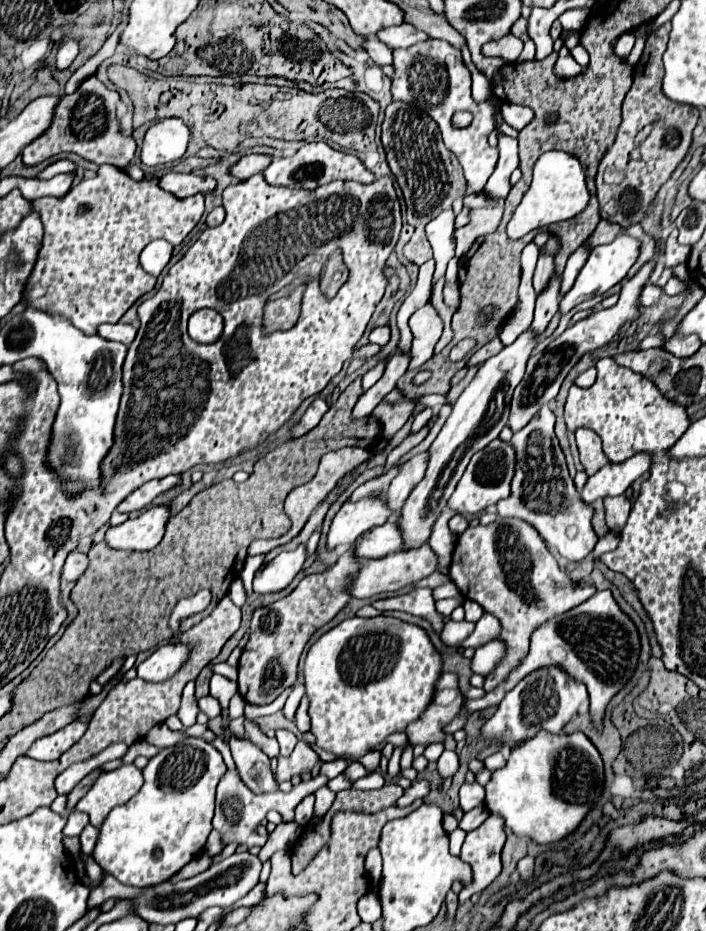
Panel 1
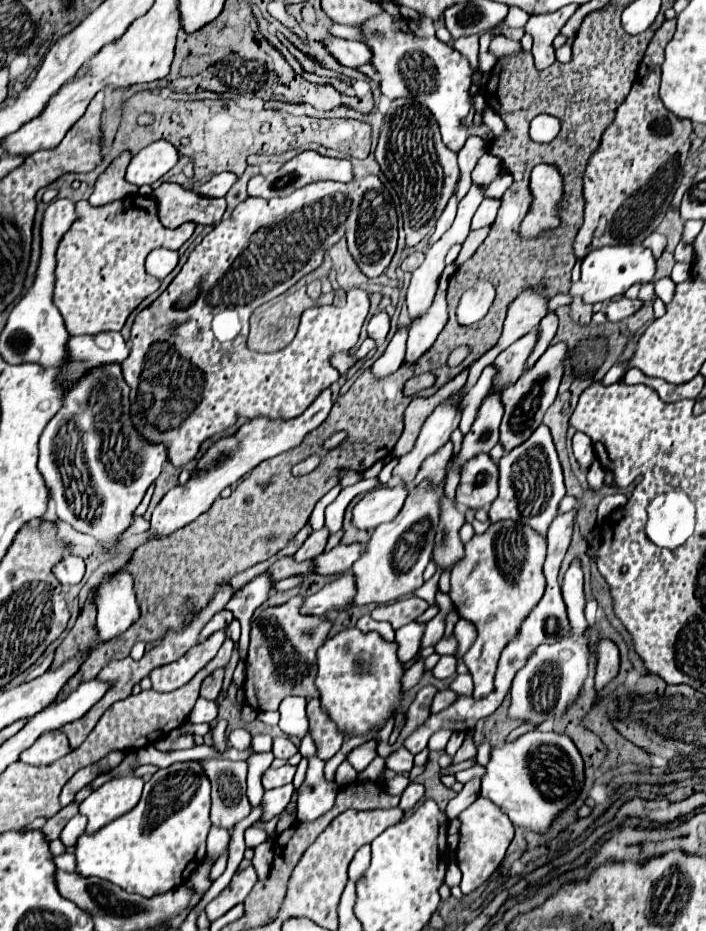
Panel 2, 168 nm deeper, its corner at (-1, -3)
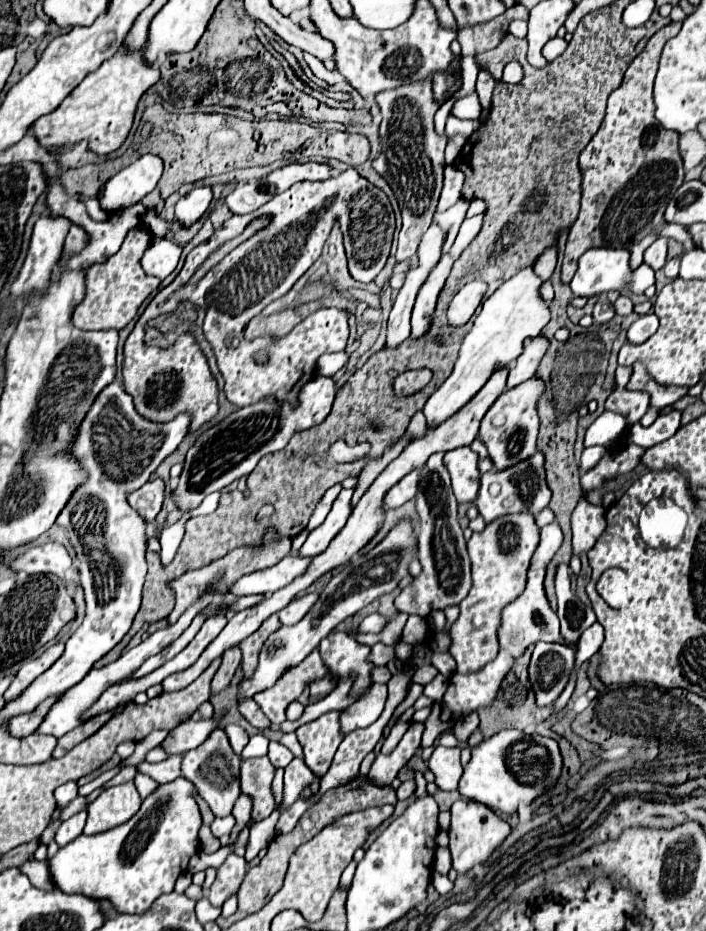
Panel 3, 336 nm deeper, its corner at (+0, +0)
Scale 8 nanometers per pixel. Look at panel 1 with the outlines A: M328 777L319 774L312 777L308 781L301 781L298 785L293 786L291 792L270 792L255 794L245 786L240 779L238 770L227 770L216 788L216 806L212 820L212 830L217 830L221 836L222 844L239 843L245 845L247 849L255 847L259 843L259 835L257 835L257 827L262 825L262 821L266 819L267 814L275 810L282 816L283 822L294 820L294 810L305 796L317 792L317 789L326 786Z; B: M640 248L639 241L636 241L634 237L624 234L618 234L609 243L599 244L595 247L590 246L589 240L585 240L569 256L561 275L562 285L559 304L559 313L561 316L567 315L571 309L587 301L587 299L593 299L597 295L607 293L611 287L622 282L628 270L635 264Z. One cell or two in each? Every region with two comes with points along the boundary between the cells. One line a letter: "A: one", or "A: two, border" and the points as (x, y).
A: one
B: two, border (592, 247), (585, 262), (576, 274), (573, 283), (560, 296)

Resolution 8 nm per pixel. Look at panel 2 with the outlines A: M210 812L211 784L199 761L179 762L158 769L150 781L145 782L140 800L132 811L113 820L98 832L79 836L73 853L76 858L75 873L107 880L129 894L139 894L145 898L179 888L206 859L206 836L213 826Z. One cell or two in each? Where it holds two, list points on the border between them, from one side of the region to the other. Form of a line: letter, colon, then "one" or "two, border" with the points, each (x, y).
A: one

